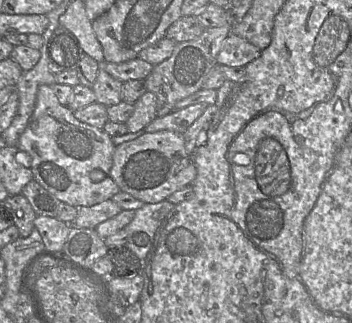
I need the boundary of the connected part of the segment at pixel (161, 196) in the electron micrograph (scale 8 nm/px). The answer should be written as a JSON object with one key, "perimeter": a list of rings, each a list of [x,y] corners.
{"perimeter":[[[165,130],[145,133],[115,147],[110,175],[121,191],[144,203],[158,203],[192,184],[197,169],[186,151],[184,135]]]}

